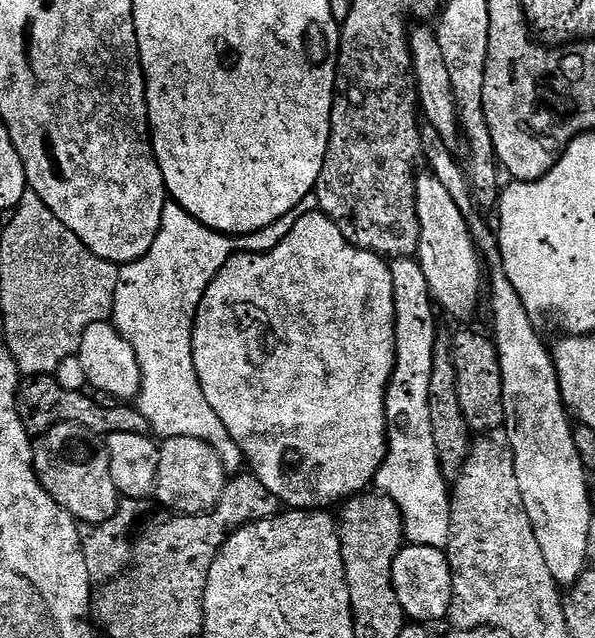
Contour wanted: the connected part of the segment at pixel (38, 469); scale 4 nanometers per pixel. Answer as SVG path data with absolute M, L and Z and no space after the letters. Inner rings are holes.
M61 423L48 429L48 433L37 436L32 446L34 471L40 485L79 524L103 523L116 514L120 496L116 485L112 485L108 449L100 436L79 423Z

